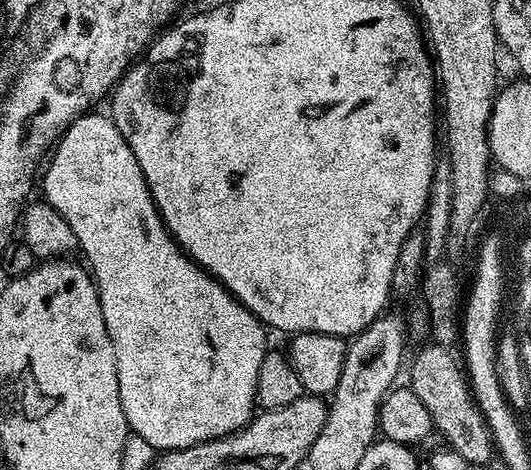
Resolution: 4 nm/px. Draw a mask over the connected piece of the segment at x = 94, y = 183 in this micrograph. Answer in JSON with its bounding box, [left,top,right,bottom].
[41,114,269,450]

